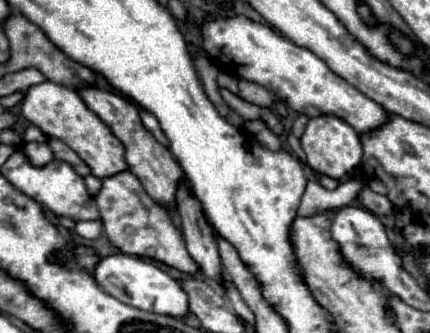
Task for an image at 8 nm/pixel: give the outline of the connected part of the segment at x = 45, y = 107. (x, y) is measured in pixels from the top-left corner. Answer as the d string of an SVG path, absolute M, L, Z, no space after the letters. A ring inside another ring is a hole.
M45 80L43 84L29 86L29 90L23 98L21 112L33 126L41 128L43 134L53 136L53 138L65 142L69 148L73 148L89 164L93 176L107 178L121 170L127 170L125 148L111 134L111 130L99 120L99 116L87 108L87 104L81 100L81 96L75 90L69 90L69 88L49 82L49 80Z

